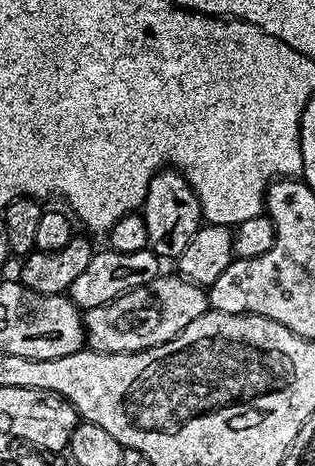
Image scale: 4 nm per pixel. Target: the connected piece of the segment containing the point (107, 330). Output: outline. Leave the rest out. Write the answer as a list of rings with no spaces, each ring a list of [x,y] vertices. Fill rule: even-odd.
[[[162,273],[157,276],[155,281],[143,285],[139,289],[131,289],[115,301],[99,305],[95,309],[84,312],[85,320],[85,341],[92,350],[110,351],[119,353],[120,351],[142,351],[155,345],[163,345],[167,341],[174,339],[195,317],[203,317],[205,312],[210,310],[209,293],[206,288],[201,287],[198,283],[192,283],[190,279],[182,277],[180,274]]]

